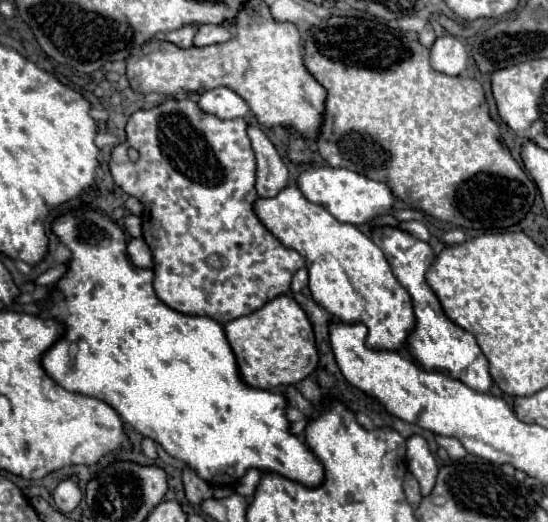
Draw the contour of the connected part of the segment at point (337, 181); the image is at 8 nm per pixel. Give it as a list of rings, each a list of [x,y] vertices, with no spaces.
[[[330,165],[314,167],[314,171],[312,169],[304,171],[298,177],[298,187],[304,193],[304,197],[308,197],[308,201],[322,205],[338,221],[352,223],[352,225],[364,225],[364,223],[388,213],[396,201],[392,189],[386,183],[374,181],[374,179],[360,175],[356,171],[350,171],[350,169],[334,169]]]

